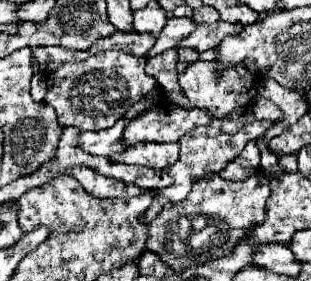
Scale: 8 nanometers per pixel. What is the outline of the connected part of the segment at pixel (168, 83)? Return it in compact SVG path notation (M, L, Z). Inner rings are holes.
M168 49L162 55L154 55L154 57L146 57L146 73L156 77L158 85L164 89L164 93L168 95L168 99L174 105L180 107L190 107L192 105L182 97L180 89L178 89L178 71L176 71L176 63L178 63L178 53L176 49Z

